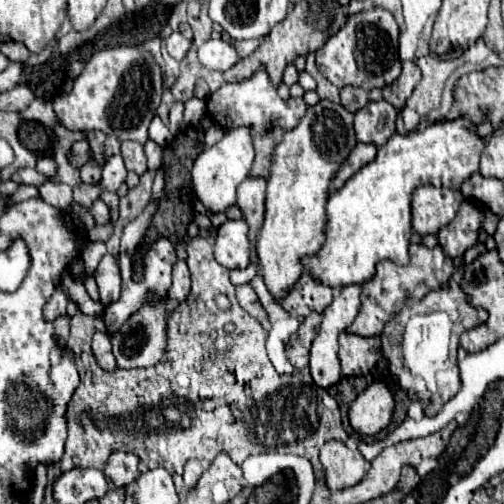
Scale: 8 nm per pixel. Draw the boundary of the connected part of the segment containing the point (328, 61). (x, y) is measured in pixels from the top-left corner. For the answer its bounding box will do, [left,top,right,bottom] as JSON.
[316,9,400,89]

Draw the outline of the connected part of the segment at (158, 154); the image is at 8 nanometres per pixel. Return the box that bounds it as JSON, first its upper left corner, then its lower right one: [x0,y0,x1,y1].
[144,139,162,169]

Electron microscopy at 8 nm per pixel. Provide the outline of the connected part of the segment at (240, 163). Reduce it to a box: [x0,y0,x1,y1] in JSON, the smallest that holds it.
[192,127,254,213]

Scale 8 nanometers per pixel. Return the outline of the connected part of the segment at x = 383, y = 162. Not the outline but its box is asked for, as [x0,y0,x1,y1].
[304,117,486,287]

